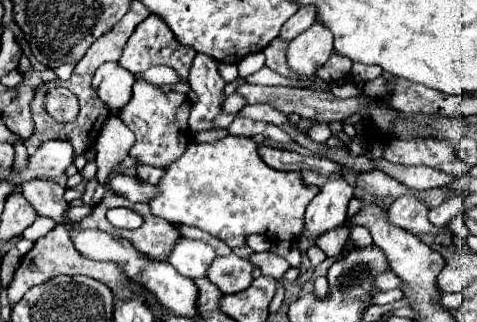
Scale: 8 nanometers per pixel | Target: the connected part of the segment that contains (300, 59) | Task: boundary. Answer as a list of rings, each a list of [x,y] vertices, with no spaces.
[[[315,22],[303,34],[291,40],[287,48],[287,64],[299,76],[313,76],[333,52],[333,34],[325,24]]]

